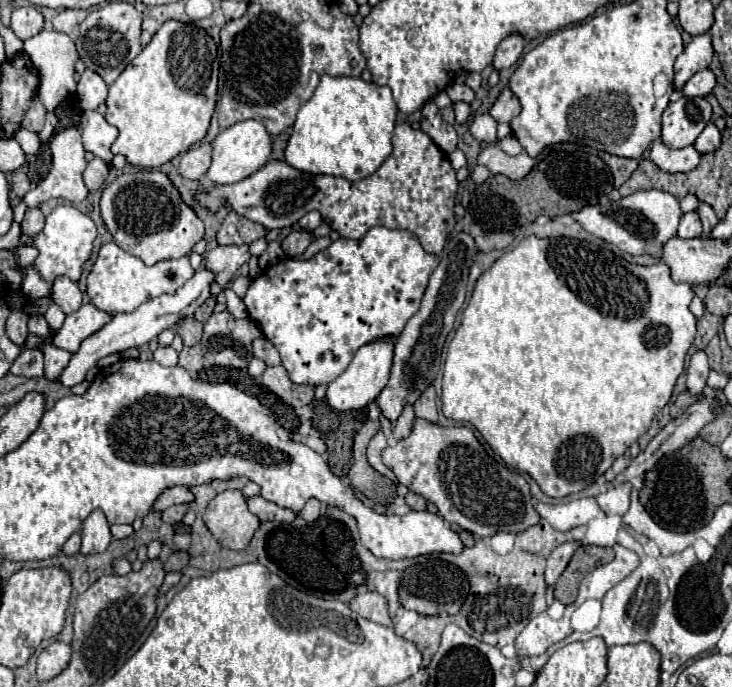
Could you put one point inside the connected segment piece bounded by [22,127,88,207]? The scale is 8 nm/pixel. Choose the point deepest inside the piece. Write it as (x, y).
(64, 181)

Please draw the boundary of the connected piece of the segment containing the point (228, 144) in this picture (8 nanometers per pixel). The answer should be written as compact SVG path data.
M240 121L230 125L228 129L220 131L218 137L212 141L212 165L208 169L208 179L212 183L218 185L232 185L238 183L242 179L246 179L248 175L252 175L254 171L258 171L260 167L264 167L270 159L272 153L272 137L266 131L264 123L260 121Z

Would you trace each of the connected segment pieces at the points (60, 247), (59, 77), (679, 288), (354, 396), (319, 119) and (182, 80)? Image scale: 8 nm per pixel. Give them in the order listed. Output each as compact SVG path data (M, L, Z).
M58 205L48 217L44 229L34 237L34 245L38 247L40 255L34 263L34 267L40 271L42 279L52 285L52 281L58 275L68 275L72 281L80 279L82 273L82 263L90 257L92 253L92 243L96 239L96 225L90 217L80 213L72 205Z
M42 29L38 35L32 39L24 41L24 53L30 57L34 69L38 71L40 77L40 87L38 87L38 97L44 103L46 111L54 111L68 93L76 91L76 81L74 81L74 63L78 59L74 41L60 31L54 29Z
M526 237L518 247L506 251L490 269L486 269L474 287L468 307L462 313L462 323L448 345L442 377L442 413L446 419L476 427L508 467L518 473L528 473L548 497L562 499L570 493L578 493L594 483L598 475L606 473L614 459L650 429L654 415L670 401L676 379L684 371L686 353L696 337L696 317L690 311L692 297L694 285L674 283L670 279L670 269L662 261L654 265L636 265L612 253L608 247L598 247L588 241Z
M392 339L374 341L374 343L360 347L358 353L354 355L352 363L348 365L348 369L328 385L326 403L336 411L362 409L368 403L372 403L380 395L384 385L388 383L388 373L390 373L390 367L392 367L392 349L394 349Z
M324 75L320 85L316 87L312 99L300 107L292 135L286 145L286 163L298 171L312 173L312 175L334 175L344 177L348 181L362 181L372 175L392 153L392 131L396 121L396 103L392 91L388 87L380 87L374 83L366 83L356 77L328 77Z
M166 21L162 29L152 37L152 41L142 49L142 53L128 63L120 77L110 85L106 99L106 121L118 129L118 139L112 143L112 153L126 157L128 165L142 169L156 169L176 155L188 151L190 145L204 139L210 117L216 107L218 91L218 57L216 43L204 29L192 23Z

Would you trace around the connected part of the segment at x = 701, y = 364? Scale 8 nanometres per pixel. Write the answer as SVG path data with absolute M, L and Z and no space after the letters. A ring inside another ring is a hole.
M696 351L692 355L690 367L688 367L688 393L698 397L702 395L702 389L706 387L706 379L708 379L708 359L704 355L704 351Z

